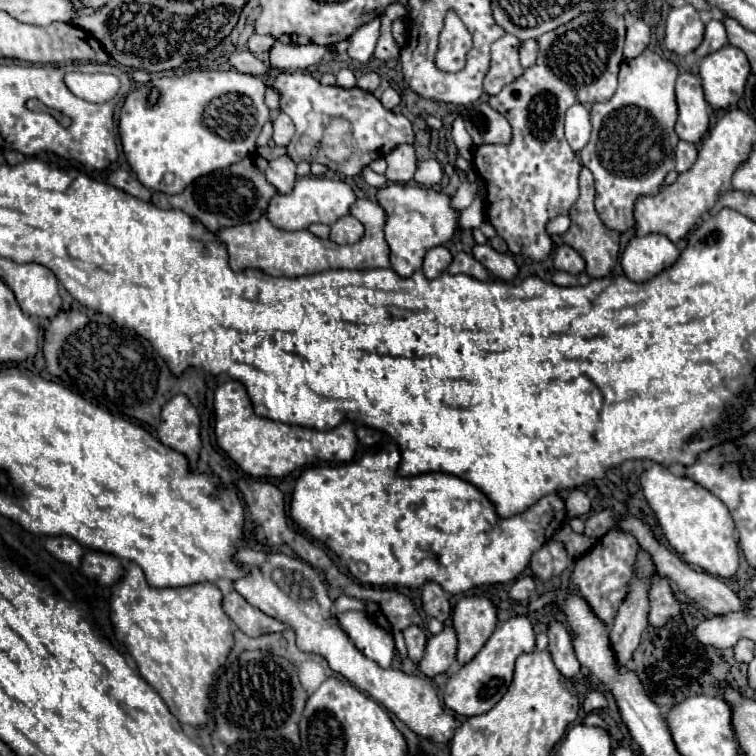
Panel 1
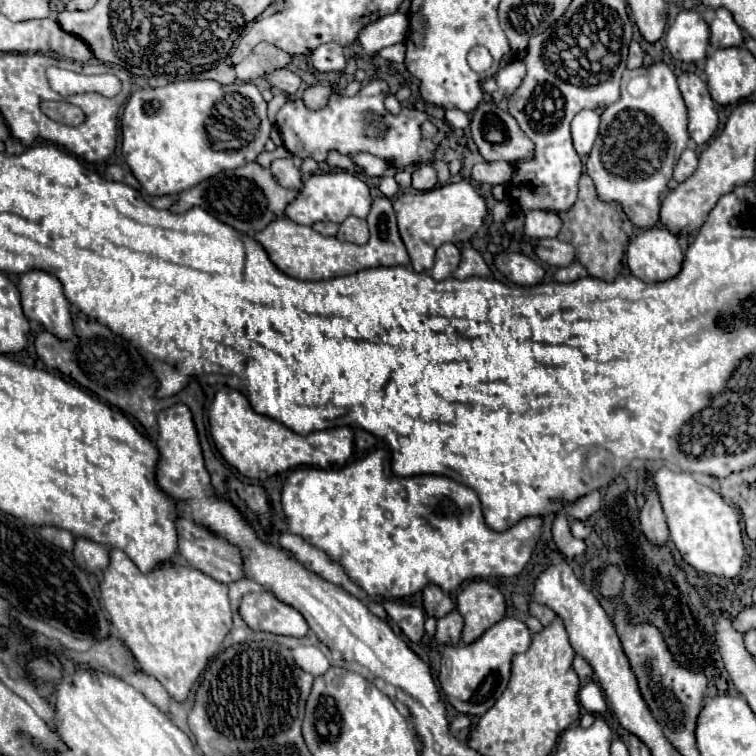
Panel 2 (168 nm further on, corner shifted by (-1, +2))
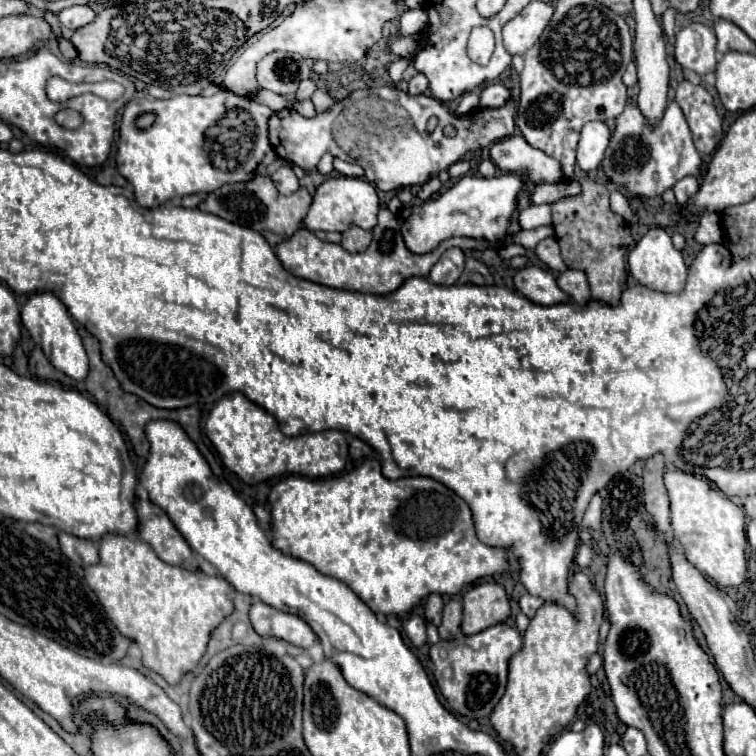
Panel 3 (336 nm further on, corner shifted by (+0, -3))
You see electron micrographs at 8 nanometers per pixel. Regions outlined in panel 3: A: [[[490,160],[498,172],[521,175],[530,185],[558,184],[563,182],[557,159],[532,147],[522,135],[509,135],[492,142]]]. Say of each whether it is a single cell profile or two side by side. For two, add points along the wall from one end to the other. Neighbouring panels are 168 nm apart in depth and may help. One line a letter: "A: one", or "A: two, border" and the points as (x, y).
A: one

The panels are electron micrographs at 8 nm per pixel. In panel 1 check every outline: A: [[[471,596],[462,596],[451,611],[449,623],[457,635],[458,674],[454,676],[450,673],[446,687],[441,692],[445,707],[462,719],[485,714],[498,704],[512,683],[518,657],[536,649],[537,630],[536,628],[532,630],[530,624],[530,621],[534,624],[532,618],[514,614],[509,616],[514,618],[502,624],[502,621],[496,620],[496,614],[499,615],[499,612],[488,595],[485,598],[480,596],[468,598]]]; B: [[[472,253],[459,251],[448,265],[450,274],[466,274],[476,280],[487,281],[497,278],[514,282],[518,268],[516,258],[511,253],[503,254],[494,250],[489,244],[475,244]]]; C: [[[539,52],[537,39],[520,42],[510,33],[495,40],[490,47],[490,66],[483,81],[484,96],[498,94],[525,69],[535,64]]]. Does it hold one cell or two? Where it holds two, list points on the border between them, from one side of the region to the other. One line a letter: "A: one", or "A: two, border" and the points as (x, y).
A: two, border (498, 621), (489, 638), (479, 650), (464, 665), (458, 667)
B: two, border (470, 254), (487, 269), (492, 277)
C: two, border (520, 42), (518, 46), (518, 59), (519, 63), (525, 68)

